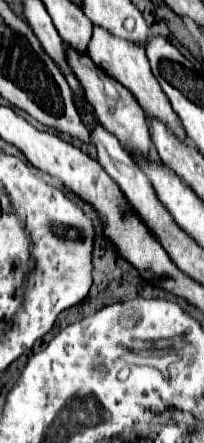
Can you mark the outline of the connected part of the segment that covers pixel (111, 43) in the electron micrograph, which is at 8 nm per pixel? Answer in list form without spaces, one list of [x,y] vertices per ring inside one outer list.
[[[94,26],[94,34],[92,34],[92,40],[88,44],[88,56],[92,58],[92,62],[100,70],[104,70],[108,76],[112,76],[116,82],[120,82],[122,86],[126,86],[134,94],[136,102],[142,106],[142,110],[144,110],[146,116],[164,122],[178,140],[186,138],[186,132],[184,132],[184,128],[182,128],[176,112],[172,110],[168,96],[164,94],[164,90],[160,88],[158,80],[154,78],[154,74],[150,70],[150,64],[148,64],[148,58],[146,58],[146,52],[140,46],[136,46],[136,44],[132,44],[128,40],[120,40],[120,38],[104,32],[104,28]]]

